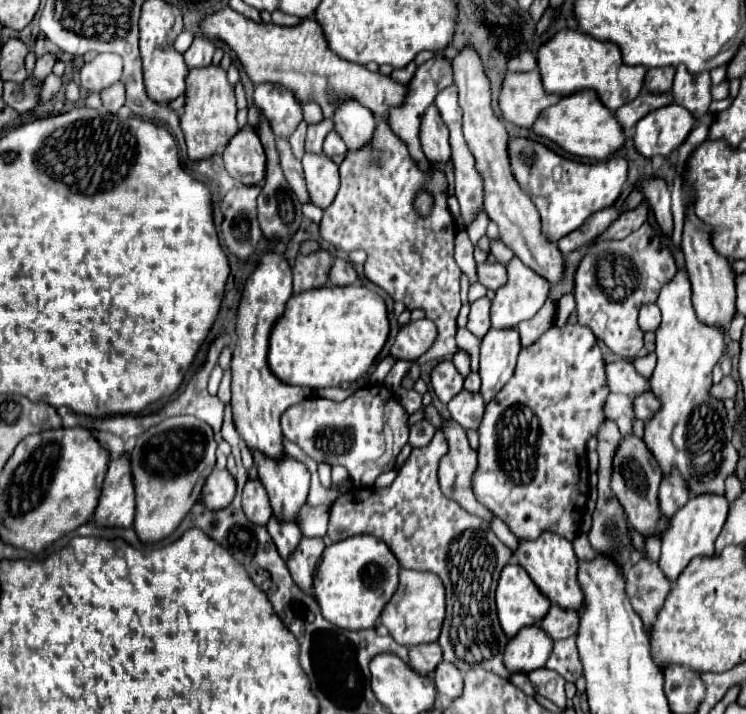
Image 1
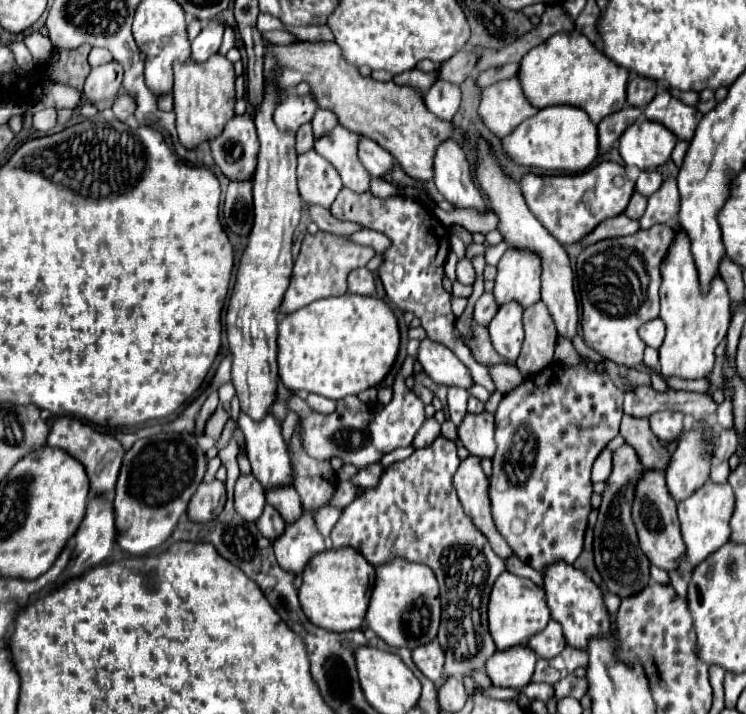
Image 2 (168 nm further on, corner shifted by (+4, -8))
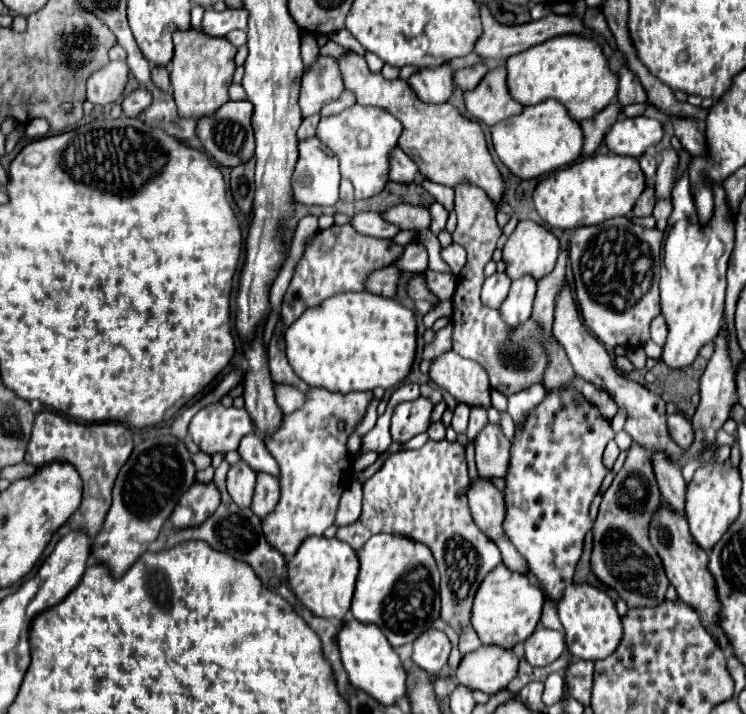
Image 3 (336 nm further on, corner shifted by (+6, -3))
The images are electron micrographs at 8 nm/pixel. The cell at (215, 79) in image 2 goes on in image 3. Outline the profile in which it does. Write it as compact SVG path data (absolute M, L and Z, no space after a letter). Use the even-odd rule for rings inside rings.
M194 29L178 31L174 35L174 57L172 57L172 69L170 69L170 81L172 81L172 97L178 107L178 115L184 119L202 119L210 117L220 109L220 105L228 103L228 87L232 83L234 75L234 55L236 47L230 45L226 39L214 39L206 37L204 33L198 33Z

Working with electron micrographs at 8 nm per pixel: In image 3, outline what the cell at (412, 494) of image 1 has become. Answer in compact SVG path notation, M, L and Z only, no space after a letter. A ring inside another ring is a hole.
M428 441L422 449L416 451L398 451L386 457L384 465L362 485L364 497L362 497L362 515L346 525L340 527L336 533L336 539L348 543L354 551L360 551L364 543L378 533L390 533L390 535L404 535L412 537L414 541L420 541L430 547L438 571L442 575L440 581L440 595L442 595L442 615L440 619L448 623L456 633L462 633L464 627L470 625L472 615L472 599L476 595L476 589L484 581L484 577L490 573L490 569L498 567L502 563L500 551L496 545L474 525L466 501L466 489L470 485L466 459L464 459L464 447L458 441Z

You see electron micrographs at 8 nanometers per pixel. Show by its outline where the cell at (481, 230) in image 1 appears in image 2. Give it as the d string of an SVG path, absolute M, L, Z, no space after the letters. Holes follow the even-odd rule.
M436 206L433 214L444 226L458 224L458 226L466 228L468 232L488 234L490 230L498 228L498 216L494 212L488 212L488 214L478 214L474 210L452 210L452 212L446 212Z

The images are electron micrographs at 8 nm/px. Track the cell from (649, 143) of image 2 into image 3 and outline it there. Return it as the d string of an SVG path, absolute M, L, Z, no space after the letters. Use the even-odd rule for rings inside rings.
M620 117L606 135L606 145L618 155L630 155L634 159L642 157L648 147L654 147L662 141L664 131L660 121L650 117Z

